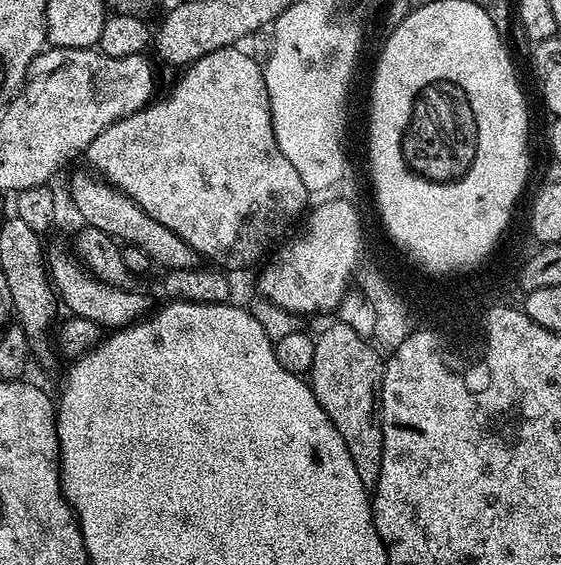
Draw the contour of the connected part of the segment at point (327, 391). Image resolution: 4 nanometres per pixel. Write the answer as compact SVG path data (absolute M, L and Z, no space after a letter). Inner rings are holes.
M337 320L331 322L322 335L314 338L316 356L312 358L308 385L320 408L328 412L328 420L336 424L336 432L344 436L348 456L352 456L352 464L356 464L356 473L360 475L360 484L372 488L378 482L380 460L384 456L380 409L384 362L379 351L367 339L348 328L348 324Z

